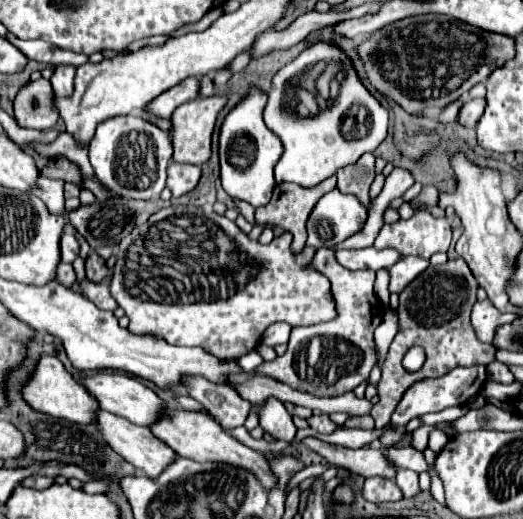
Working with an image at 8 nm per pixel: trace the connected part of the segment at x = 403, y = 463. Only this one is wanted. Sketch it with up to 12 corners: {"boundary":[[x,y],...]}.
{"boundary":[[411,446],[387,450],[391,462],[421,474],[421,452]]}

